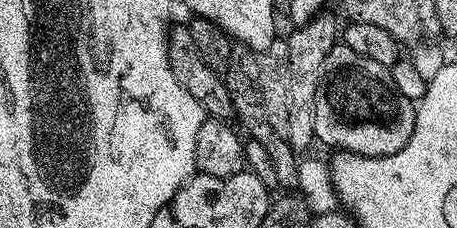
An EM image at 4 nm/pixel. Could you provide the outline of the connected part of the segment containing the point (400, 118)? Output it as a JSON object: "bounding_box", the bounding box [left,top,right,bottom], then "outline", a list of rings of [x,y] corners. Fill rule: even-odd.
{"bounding_box":[315,41,416,155],"outline":[[[339,41],[336,42],[333,49],[329,49],[329,57],[325,57],[323,80],[319,86],[317,101],[315,102],[315,138],[320,144],[322,142],[328,143],[331,149],[353,151],[358,155],[396,155],[398,151],[405,149],[409,137],[413,137],[413,133],[415,132],[415,108],[416,104],[413,100],[405,97],[405,93],[401,93],[397,89],[389,68],[385,65],[377,65],[377,61],[369,61],[369,57],[361,57],[361,53],[356,53],[353,49],[349,49],[349,45],[345,45]]]}

